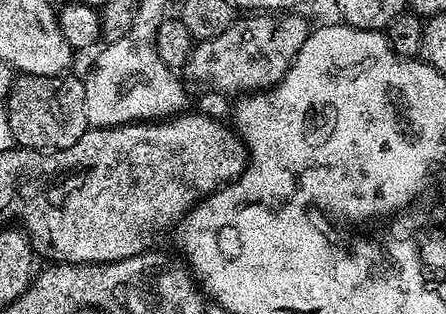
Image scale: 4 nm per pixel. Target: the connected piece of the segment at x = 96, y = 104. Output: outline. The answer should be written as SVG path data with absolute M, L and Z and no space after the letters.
M131 28L124 39L107 43L95 58L94 73L84 80L84 114L88 114L88 125L111 128L114 124L153 122L177 116L187 107L187 85L181 79L178 81L160 58L154 45L155 31L156 28Z

